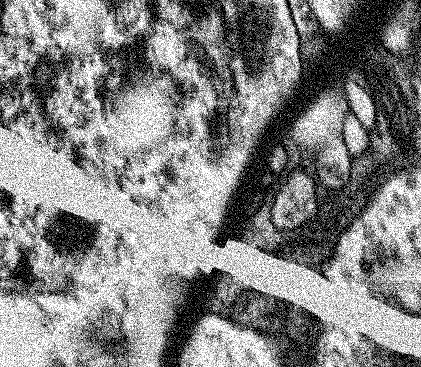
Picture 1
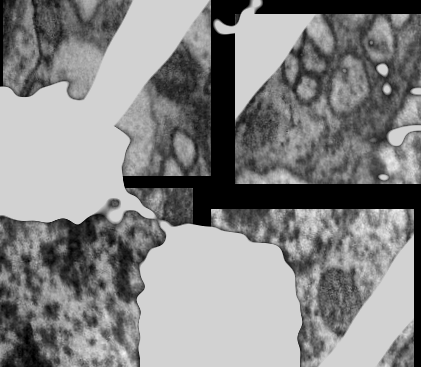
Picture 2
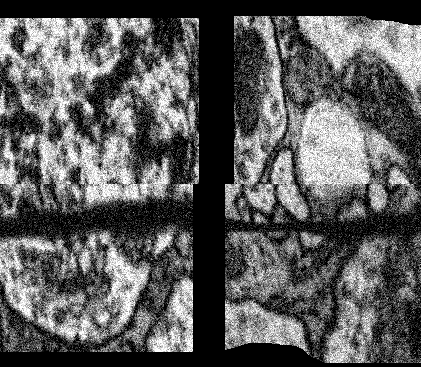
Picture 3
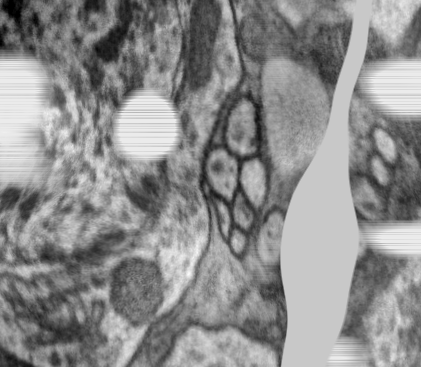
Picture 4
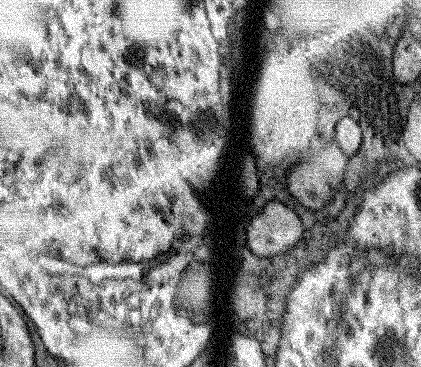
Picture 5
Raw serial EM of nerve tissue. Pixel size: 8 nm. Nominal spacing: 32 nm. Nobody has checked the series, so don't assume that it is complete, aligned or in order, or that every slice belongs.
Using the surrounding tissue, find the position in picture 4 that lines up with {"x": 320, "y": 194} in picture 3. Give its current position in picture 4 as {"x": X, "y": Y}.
{"x": 284, "y": 174}

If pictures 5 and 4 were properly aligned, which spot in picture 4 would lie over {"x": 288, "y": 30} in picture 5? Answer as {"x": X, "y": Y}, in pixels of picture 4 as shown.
{"x": 310, "y": 26}

